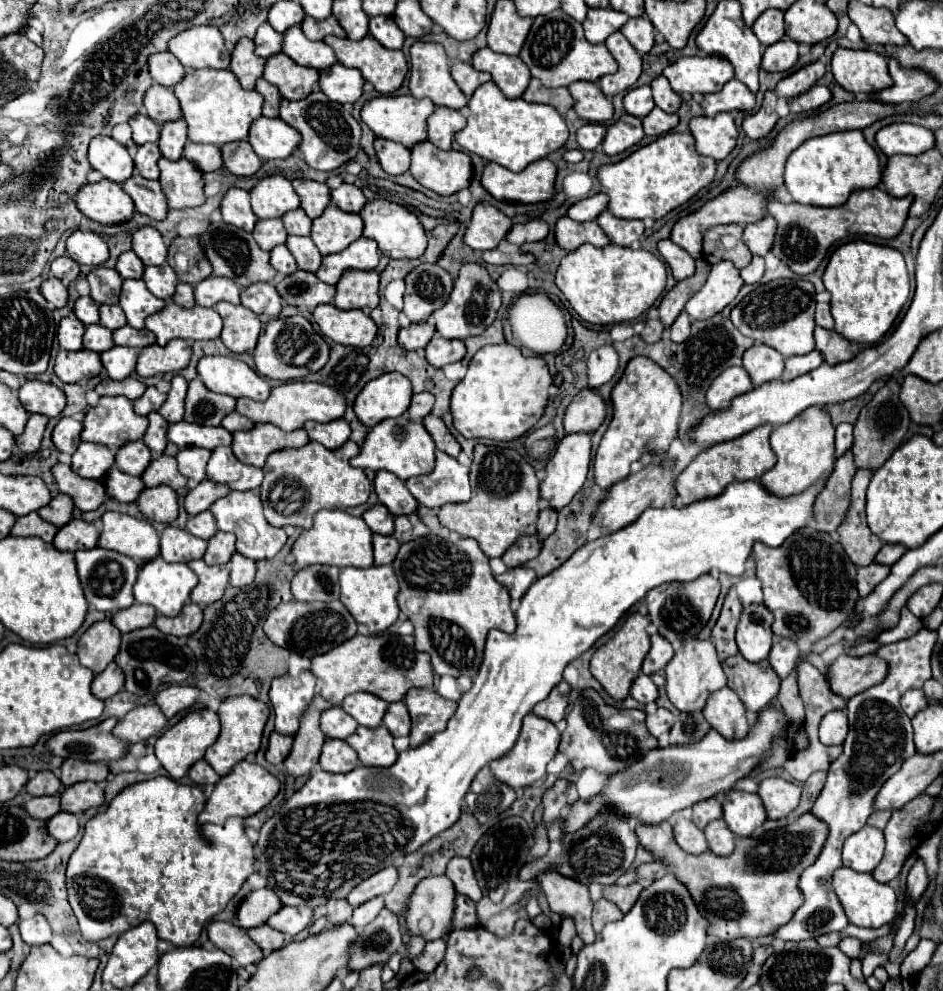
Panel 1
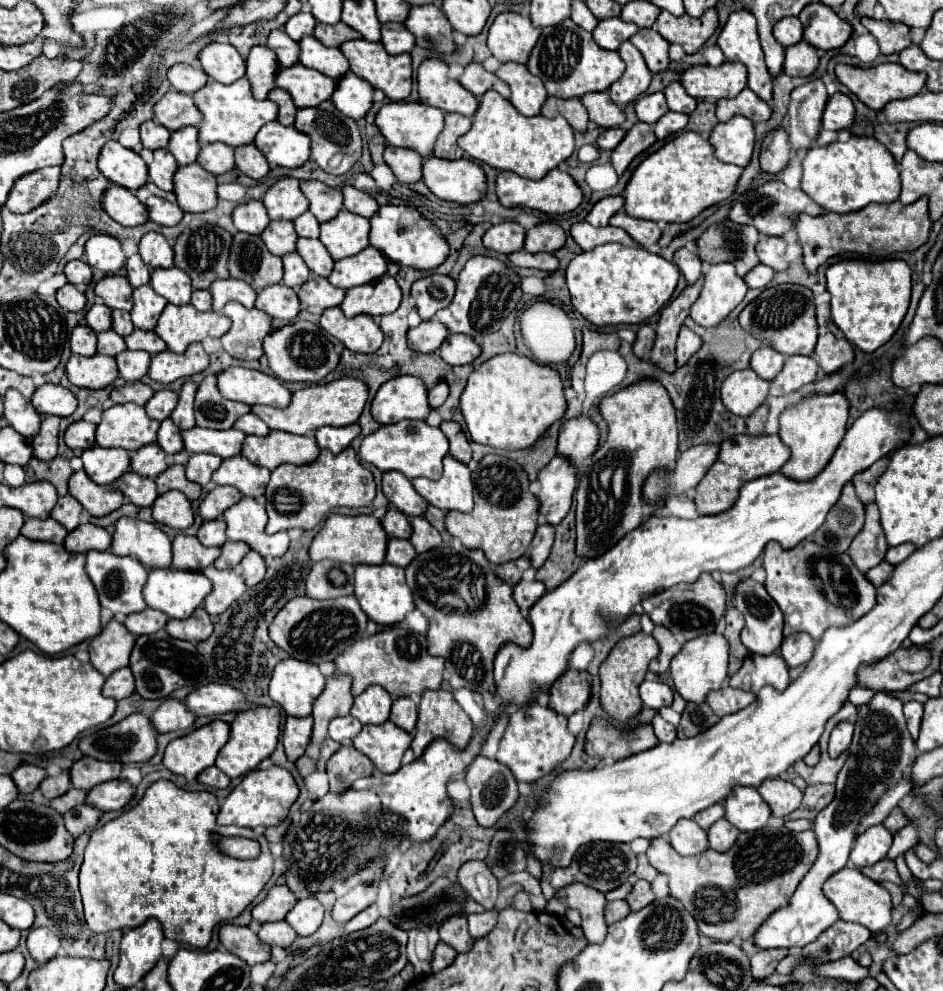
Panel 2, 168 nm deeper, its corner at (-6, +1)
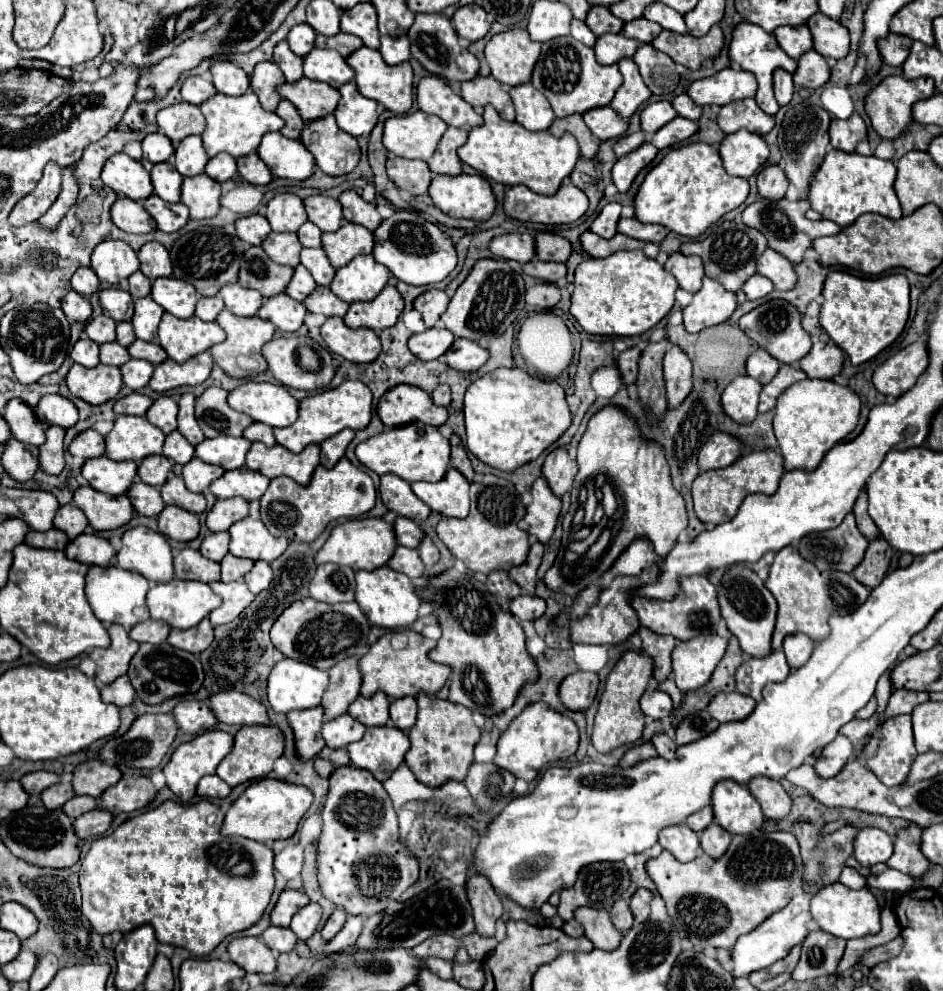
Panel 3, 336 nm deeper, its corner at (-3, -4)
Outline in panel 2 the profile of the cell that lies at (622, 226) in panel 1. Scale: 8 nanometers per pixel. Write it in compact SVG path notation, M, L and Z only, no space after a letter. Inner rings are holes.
M619 211L615 213L615 217L611 217L609 225L613 227L621 227L623 231L629 233L629 237L633 241L637 241L643 249L649 249L651 245L655 245L661 237L661 229L657 227L655 221L645 221L645 219L635 219L635 217L629 217L627 213Z

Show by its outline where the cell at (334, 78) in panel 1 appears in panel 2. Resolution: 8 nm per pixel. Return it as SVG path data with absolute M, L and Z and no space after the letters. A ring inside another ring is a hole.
M347 71L337 81L331 101L343 115L359 119L359 117L365 117L365 113L369 111L369 107L373 103L373 87L367 85L365 79Z

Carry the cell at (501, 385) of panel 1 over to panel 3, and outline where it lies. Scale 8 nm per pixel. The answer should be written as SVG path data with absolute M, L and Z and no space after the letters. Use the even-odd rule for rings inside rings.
M500 368L500 370L488 372L486 376L472 382L472 386L466 390L466 398L464 398L464 416L466 416L468 450L484 464L488 464L496 470L502 470L502 472L514 472L522 464L536 460L572 424L572 414L568 410L562 386L554 380L532 378L532 376L528 376L528 372L524 372L520 368Z

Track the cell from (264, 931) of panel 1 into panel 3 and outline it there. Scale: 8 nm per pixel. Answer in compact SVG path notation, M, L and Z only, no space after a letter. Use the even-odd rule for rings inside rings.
M270 926L268 930L262 932L260 936L264 940L264 944L268 944L268 948L276 954L282 954L282 952L290 952L294 950L298 938L296 934L290 930L290 928L280 928L280 926Z

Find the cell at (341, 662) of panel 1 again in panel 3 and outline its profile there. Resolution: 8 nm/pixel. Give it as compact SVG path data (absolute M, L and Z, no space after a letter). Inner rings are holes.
M402 630L402 632L388 632L384 634L376 644L370 646L368 654L360 658L360 670L362 670L362 690L360 694L364 698L370 698L374 692L382 690L390 698L404 698L404 696L416 696L418 692L436 694L450 676L450 666L436 664L428 658L428 652L436 646L434 640L424 638L422 634L414 630Z

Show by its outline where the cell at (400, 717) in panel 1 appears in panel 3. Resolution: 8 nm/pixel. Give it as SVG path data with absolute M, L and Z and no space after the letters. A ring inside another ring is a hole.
M414 696L392 700L392 704L390 704L390 720L396 728L400 728L404 732L408 732L414 726L416 714L418 714L418 706L416 706Z

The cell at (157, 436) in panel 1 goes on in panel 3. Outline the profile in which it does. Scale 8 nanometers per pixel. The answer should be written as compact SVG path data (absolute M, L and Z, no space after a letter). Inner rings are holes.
M176 430L176 432L172 432L172 434L166 436L162 454L164 454L166 458L170 458L172 462L184 466L184 464L194 456L194 446Z

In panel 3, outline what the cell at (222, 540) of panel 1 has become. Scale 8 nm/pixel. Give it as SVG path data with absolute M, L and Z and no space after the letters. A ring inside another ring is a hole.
M226 554L224 560L220 562L220 566L222 566L222 580L224 582L234 582L234 580L244 578L252 570L254 562L246 560L246 558L236 558L232 554Z

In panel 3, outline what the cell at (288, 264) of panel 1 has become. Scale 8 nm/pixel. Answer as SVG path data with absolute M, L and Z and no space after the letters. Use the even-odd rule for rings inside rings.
M298 264L294 278L290 280L290 284L286 288L286 294L298 302L304 302L308 298L308 294L314 292L314 288L316 288L316 282L312 282L312 276L308 274L308 270L304 270L304 266Z

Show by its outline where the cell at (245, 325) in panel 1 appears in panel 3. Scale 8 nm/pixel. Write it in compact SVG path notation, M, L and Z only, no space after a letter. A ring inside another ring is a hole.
M222 310L218 314L218 318L216 318L216 322L226 332L226 340L222 344L216 344L216 346L210 348L214 364L218 364L230 378L236 378L236 380L244 380L244 378L256 376L256 374L260 374L260 372L264 372L268 368L268 364L266 364L266 360L264 360L264 356L262 356L260 350L276 334L276 326L272 322L262 320L258 316L240 318L240 316L234 316L228 310Z

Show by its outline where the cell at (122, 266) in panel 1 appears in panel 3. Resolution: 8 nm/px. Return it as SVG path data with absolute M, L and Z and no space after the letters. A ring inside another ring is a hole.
M140 270L128 278L128 286L132 298L146 298L150 294L150 280Z

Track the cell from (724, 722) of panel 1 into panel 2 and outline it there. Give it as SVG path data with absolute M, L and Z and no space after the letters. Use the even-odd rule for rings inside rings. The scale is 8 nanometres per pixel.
M725 687L725 689L719 689L719 691L711 691L707 695L709 707L719 717L737 713L737 711L749 707L753 701L755 701L755 695L753 693L747 693L747 691L741 691L741 689L733 689L733 687Z

